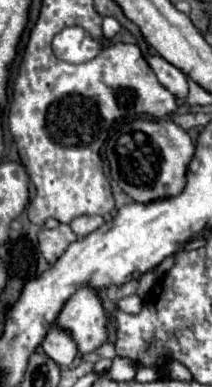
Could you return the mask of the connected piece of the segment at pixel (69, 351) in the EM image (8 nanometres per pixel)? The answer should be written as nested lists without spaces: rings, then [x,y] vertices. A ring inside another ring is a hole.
[[[54,325],[50,327],[46,339],[42,341],[42,349],[62,369],[70,367],[78,355],[78,351],[74,349],[74,341],[70,341],[70,337],[66,337],[66,333],[58,333],[58,329],[54,329]]]

